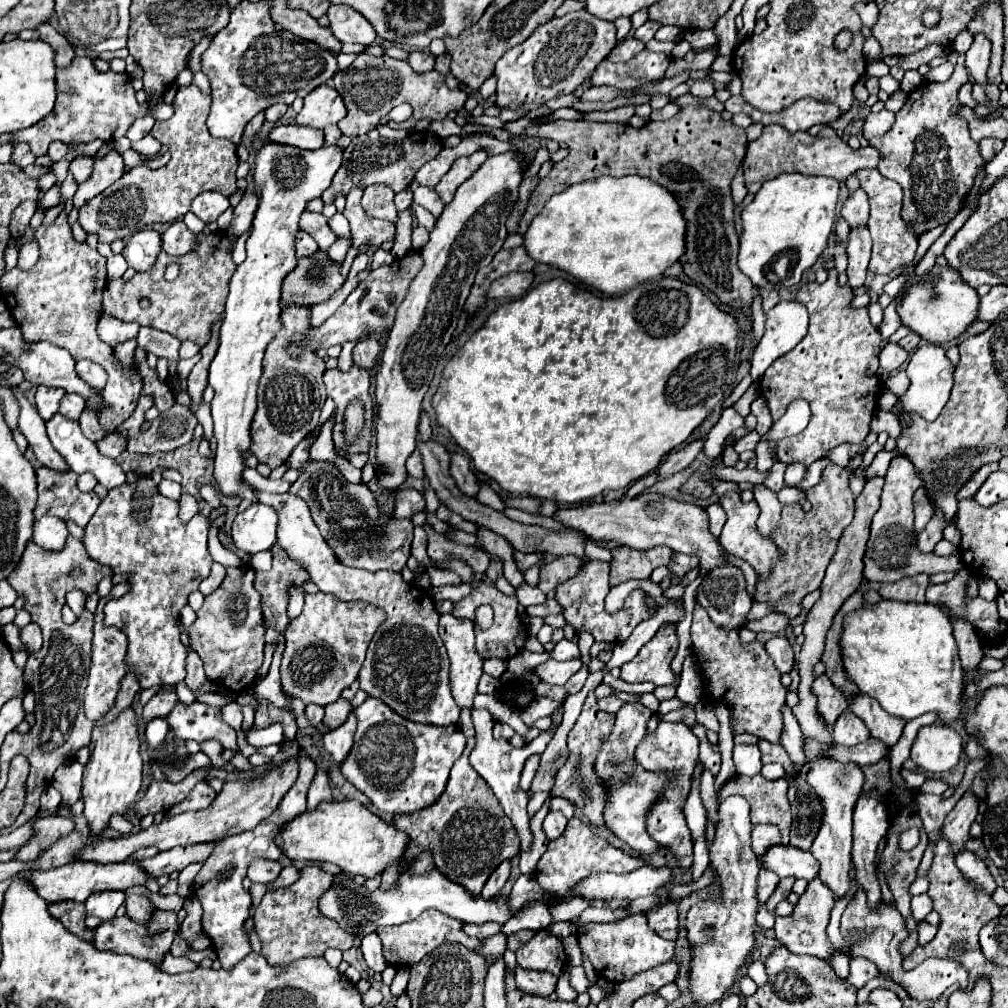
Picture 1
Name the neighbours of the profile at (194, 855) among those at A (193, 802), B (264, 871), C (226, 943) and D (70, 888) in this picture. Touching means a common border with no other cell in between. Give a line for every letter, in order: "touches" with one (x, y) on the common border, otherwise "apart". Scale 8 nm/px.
A: apart
B: apart
C: touches (212, 852)
D: touches (145, 869)

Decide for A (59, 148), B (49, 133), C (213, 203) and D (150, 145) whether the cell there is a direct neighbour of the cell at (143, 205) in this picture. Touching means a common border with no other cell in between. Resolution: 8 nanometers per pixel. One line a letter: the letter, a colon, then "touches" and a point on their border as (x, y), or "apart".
A: apart
B: touches (169, 117)
C: touches (207, 191)
D: touches (155, 138)

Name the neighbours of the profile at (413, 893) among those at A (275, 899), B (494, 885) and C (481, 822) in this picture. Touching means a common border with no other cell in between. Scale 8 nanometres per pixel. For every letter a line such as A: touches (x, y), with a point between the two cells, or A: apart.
A: touches (334, 918)
B: touches (488, 897)
C: touches (457, 882)

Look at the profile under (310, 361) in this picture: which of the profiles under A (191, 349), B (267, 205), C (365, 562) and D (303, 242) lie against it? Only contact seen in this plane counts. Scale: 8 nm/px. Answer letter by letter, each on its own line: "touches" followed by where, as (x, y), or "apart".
A: apart
B: touches (260, 378)
C: touches (296, 444)
D: apart

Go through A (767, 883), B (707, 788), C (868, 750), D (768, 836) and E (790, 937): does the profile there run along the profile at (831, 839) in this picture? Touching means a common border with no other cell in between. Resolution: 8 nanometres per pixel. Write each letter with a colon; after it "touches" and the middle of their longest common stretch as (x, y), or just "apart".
A: apart
B: apart
C: touches (840, 761)
D: apart
E: touches (826, 885)

